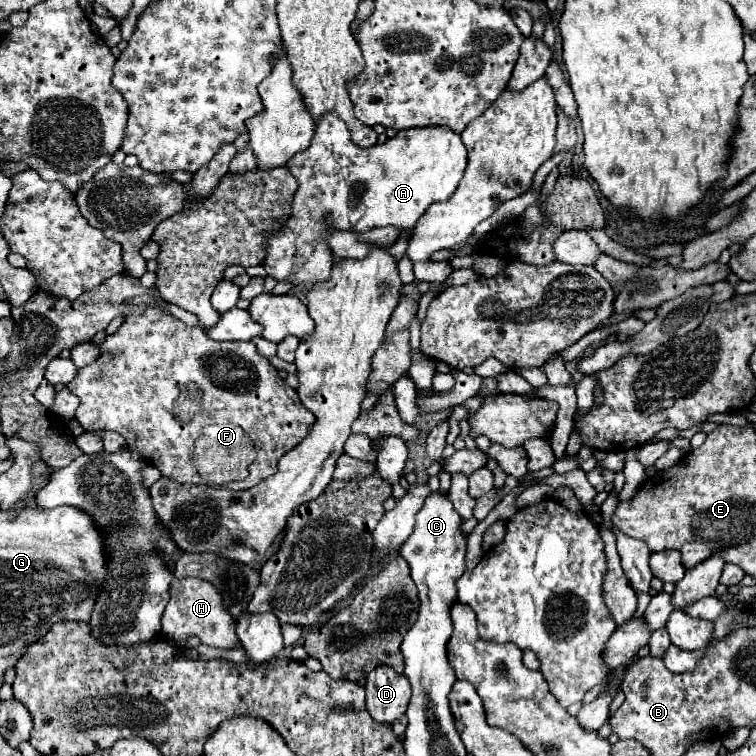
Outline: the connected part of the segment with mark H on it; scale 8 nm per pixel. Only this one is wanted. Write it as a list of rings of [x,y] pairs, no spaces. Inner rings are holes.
[[[196,577],[172,581],[170,603],[162,615],[162,633],[174,643],[182,643],[188,637],[198,637],[200,643],[208,647],[220,647],[220,649],[240,647],[236,635],[236,621],[224,607],[222,595],[212,583]]]

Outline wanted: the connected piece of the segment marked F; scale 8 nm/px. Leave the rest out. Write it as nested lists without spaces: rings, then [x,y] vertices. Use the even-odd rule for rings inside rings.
[[[156,309],[146,311],[146,315],[142,315],[142,317],[126,317],[126,321],[120,325],[120,329],[114,335],[106,335],[106,339],[98,345],[98,349],[100,349],[100,355],[96,357],[96,361],[92,361],[84,369],[78,369],[76,377],[66,385],[80,399],[80,407],[76,409],[76,419],[80,421],[84,431],[116,431],[116,433],[120,433],[126,439],[126,449],[138,451],[148,465],[154,465],[164,477],[168,477],[176,483],[204,483],[210,487],[228,487],[234,491],[250,489],[250,487],[258,485],[260,481],[264,481],[266,477],[276,473],[276,465],[278,465],[280,457],[286,455],[290,449],[294,449],[306,437],[306,433],[312,429],[312,425],[316,421],[314,413],[308,411],[304,407],[304,403],[300,401],[296,389],[288,387],[288,383],[278,377],[272,363],[256,351],[254,343],[214,341],[204,333],[202,327],[186,327],[176,317],[160,315]],[[182,383],[198,383],[198,387],[202,387],[202,411],[194,417],[196,423],[186,423],[186,427],[182,427],[182,423],[178,423],[178,419],[174,419],[174,415],[170,415],[170,403],[174,403],[174,395],[178,395],[178,387]]]

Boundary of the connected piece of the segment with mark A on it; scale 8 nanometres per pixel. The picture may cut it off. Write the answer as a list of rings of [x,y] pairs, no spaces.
[[[322,117],[322,123],[316,127],[312,145],[294,155],[288,163],[288,169],[298,179],[298,191],[292,205],[292,215],[282,231],[268,237],[268,255],[264,259],[264,269],[276,281],[292,281],[294,285],[308,285],[326,281],[334,263],[330,247],[326,247],[326,229],[354,229],[368,231],[374,227],[394,225],[398,229],[410,229],[434,201],[446,201],[456,191],[464,169],[468,165],[468,151],[460,141],[460,135],[450,131],[450,127],[418,127],[398,131],[396,137],[388,139],[384,145],[372,149],[360,149],[350,141],[350,131],[346,125],[334,117]]]

